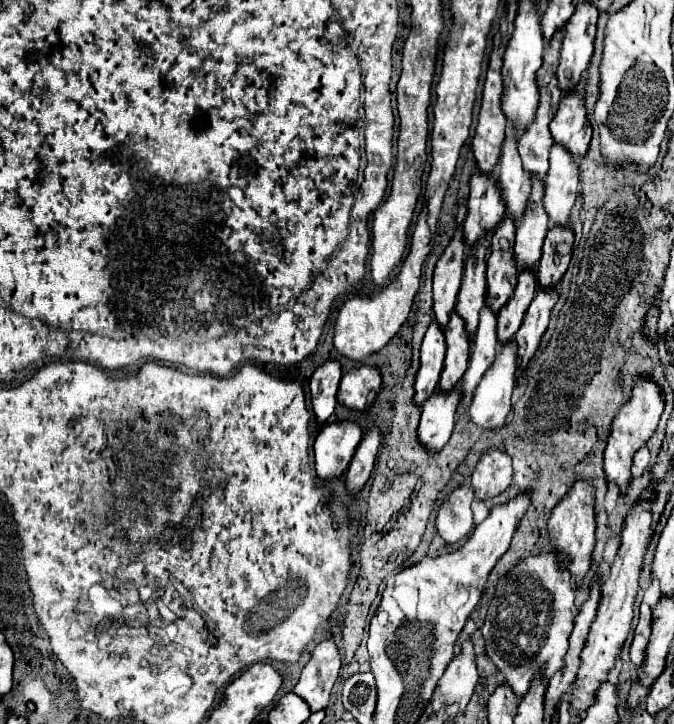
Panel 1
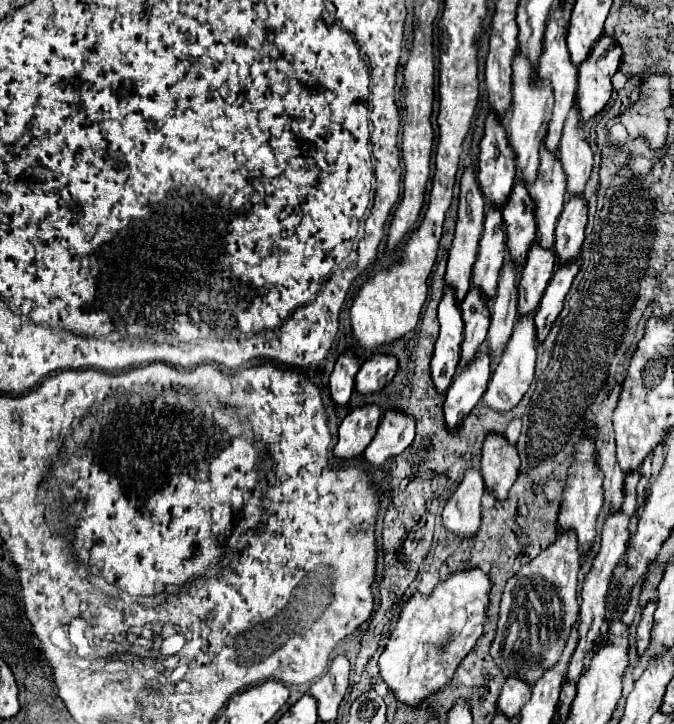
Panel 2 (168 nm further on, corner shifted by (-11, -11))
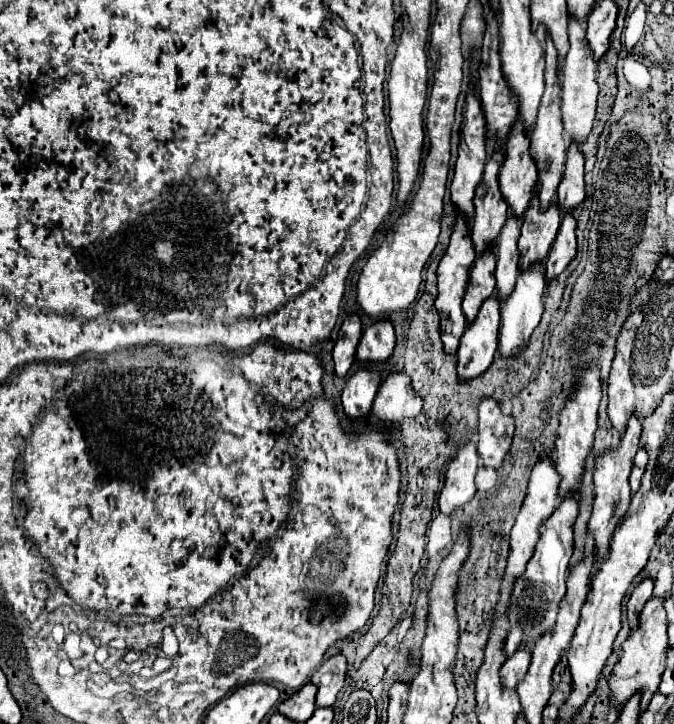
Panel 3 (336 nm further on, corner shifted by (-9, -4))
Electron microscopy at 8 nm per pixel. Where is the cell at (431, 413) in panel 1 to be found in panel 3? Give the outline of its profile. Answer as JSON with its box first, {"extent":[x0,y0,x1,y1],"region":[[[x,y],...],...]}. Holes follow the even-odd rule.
{"extent":[458,295,500,379],"region":[[[490,295],[478,317],[466,327],[460,347],[458,347],[458,377],[470,379],[482,375],[494,359],[498,347],[498,327],[500,327],[500,299]]]}

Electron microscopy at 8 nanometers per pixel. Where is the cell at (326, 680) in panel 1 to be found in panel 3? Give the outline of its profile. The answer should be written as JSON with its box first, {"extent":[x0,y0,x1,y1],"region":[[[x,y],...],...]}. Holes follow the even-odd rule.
{"extent":[312,653,346,707],"region":[[[340,653],[332,655],[312,675],[312,683],[318,687],[316,707],[332,707],[336,701],[336,695],[344,687],[344,679],[346,679],[346,657]]]}

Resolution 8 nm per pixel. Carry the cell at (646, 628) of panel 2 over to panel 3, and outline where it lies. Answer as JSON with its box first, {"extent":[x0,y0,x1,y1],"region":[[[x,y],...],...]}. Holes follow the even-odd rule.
{"extent":[628,577,654,629],"region":[[[648,577],[644,579],[630,595],[628,599],[628,623],[632,629],[636,629],[636,623],[638,623],[638,615],[644,607],[644,603],[652,597],[652,589],[654,589],[654,581]]]}

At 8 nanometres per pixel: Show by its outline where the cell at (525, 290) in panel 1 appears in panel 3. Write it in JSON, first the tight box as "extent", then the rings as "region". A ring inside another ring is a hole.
{"extent":[518,193,560,271],"region":[[[534,193],[524,219],[522,235],[518,241],[520,249],[520,271],[528,269],[534,261],[544,261],[554,243],[554,237],[560,227],[560,207],[556,201],[550,203],[546,211],[540,209],[538,193]]]}

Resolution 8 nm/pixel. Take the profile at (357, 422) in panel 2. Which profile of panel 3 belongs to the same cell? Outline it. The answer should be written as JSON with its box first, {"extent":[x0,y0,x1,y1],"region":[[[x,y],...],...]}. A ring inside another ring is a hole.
{"extent":[342,369,380,417],"region":[[[358,369],[348,377],[342,389],[342,405],[348,417],[362,417],[372,409],[372,401],[380,387],[380,375],[370,369]]]}

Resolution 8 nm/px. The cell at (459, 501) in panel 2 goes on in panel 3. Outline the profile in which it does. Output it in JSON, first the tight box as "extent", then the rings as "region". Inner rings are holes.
{"extent":[440,443,478,515],"region":[[[466,443],[460,447],[460,451],[454,455],[446,469],[444,487],[440,491],[440,511],[444,515],[450,515],[452,509],[460,507],[460,503],[468,503],[474,493],[474,475],[478,469],[478,453],[474,443]]]}

